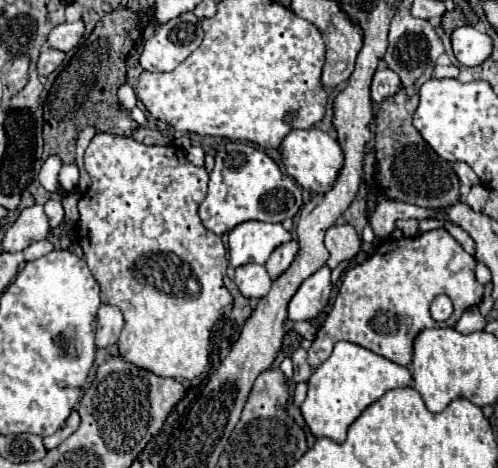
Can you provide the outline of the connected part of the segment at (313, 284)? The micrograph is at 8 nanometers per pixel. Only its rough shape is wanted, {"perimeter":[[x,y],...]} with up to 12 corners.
{"perimeter":[[330,268],[306,278],[288,304],[294,322],[316,318],[332,292]]}

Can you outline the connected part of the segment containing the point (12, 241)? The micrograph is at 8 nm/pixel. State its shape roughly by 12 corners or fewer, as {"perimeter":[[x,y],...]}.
{"perimeter":[[40,204],[24,208],[4,230],[2,248],[20,252],[48,236]]}

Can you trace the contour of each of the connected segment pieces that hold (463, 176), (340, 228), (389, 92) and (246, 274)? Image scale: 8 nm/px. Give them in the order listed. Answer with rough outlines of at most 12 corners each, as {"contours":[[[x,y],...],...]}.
{"contours":[[[462,162],[454,164],[460,182],[466,186],[480,184],[478,176]],[[334,224],[326,232],[328,266],[354,258],[371,255],[390,237],[362,241],[352,224]],[[390,68],[376,70],[372,102],[394,96],[402,88],[400,78]],[[262,264],[238,266],[234,282],[246,298],[268,294],[272,280]]]}

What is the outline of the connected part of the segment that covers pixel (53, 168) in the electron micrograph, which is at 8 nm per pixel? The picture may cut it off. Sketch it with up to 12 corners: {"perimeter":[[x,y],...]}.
{"perimeter":[[50,156],[40,168],[40,184],[58,192],[60,158]]}

